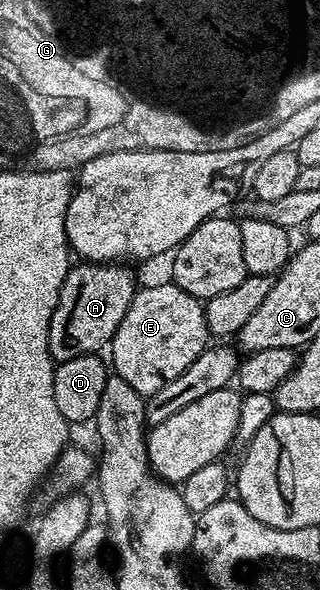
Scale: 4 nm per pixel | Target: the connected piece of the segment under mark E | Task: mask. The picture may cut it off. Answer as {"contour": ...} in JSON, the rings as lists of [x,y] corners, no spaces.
{"contour":[[[172,283],[149,285],[146,289],[144,286],[138,288],[137,294],[131,299],[131,307],[127,307],[127,315],[123,315],[123,323],[119,323],[113,336],[111,369],[148,399],[182,375],[210,341],[211,334],[202,302]]]}

